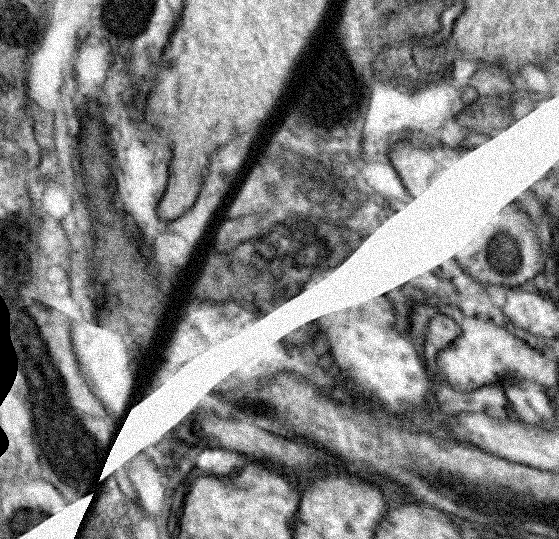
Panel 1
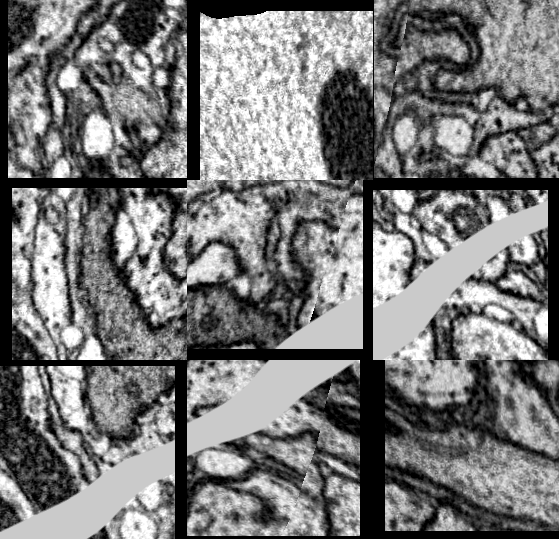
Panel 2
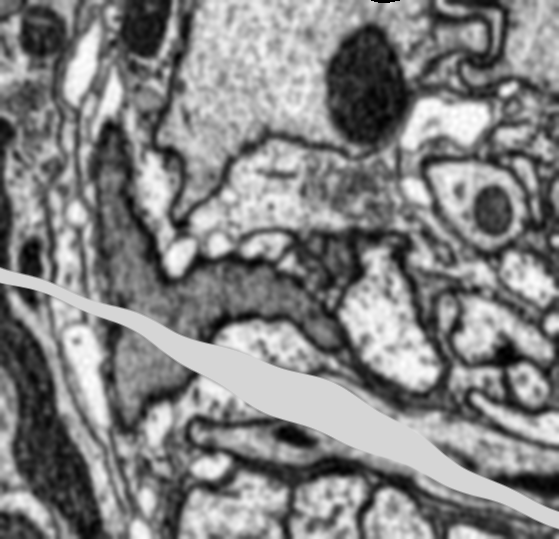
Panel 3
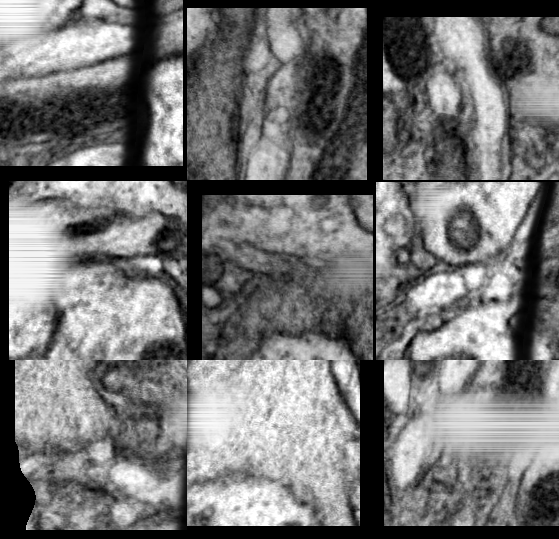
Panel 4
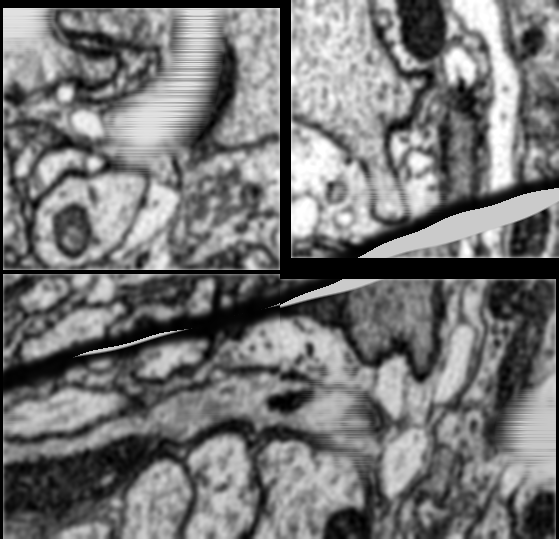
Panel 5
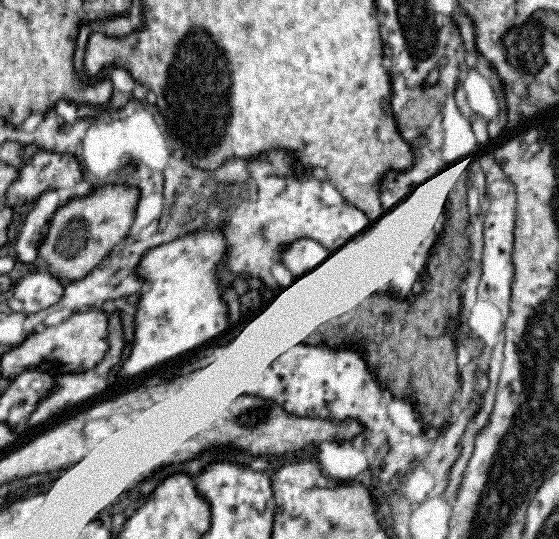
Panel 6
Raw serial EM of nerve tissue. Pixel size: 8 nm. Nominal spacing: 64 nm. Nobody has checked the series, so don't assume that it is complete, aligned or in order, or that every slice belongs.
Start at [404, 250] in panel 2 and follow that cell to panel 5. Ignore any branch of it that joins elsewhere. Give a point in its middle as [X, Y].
[155, 357]

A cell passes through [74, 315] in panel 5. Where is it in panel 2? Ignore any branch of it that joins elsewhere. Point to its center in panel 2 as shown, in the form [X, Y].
[483, 346]

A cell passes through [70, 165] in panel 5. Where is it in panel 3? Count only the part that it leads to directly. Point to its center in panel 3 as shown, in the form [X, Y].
[525, 169]

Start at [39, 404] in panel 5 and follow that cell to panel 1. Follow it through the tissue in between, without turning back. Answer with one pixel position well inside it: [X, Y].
[546, 451]

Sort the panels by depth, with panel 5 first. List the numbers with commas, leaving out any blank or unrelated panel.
5, 4, 1, 3, 6, 2

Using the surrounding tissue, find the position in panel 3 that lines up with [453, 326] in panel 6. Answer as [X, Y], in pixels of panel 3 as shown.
[112, 342]

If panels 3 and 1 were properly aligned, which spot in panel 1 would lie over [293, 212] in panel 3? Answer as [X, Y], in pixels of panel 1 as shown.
[245, 199]

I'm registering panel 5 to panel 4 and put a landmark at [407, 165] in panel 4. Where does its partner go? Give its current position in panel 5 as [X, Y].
[423, 149]

